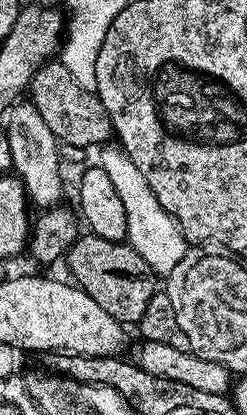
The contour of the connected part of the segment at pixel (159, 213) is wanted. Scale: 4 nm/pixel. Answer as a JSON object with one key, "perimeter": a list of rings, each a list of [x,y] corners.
{"perimeter":[[[105,147],[100,150],[101,158],[99,164],[102,169],[107,171],[108,177],[111,178],[111,184],[114,185],[115,191],[119,191],[119,199],[123,199],[123,211],[127,215],[127,231],[129,232],[127,241],[133,246],[143,259],[158,275],[168,275],[187,255],[187,242],[181,229],[177,226],[177,220],[170,215],[160,203],[155,199],[147,179],[143,179],[143,171],[131,163],[131,159],[119,147],[109,149]]]}

